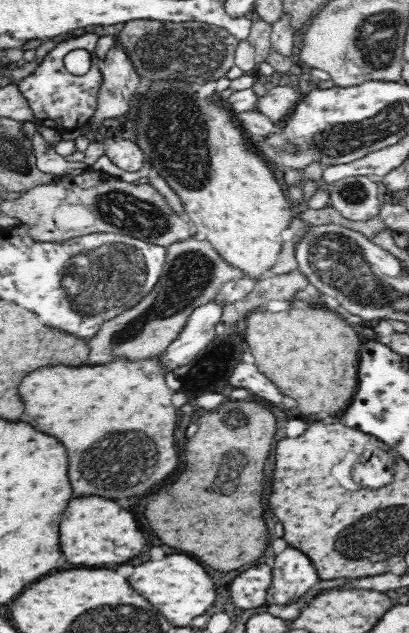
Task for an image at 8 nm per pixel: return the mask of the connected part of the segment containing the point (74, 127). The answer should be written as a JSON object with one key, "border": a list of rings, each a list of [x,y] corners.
{"border":[[[88,27],[84,28],[84,32],[78,36],[71,34],[48,52],[32,74],[17,83],[20,92],[29,102],[30,110],[35,112],[34,123],[50,126],[66,136],[73,136],[92,118],[96,110],[96,96],[103,82],[101,70],[97,64],[93,63],[88,72],[77,76],[64,67],[63,60],[68,52],[76,48],[84,48],[95,56],[96,43],[99,38],[100,36]]]}

